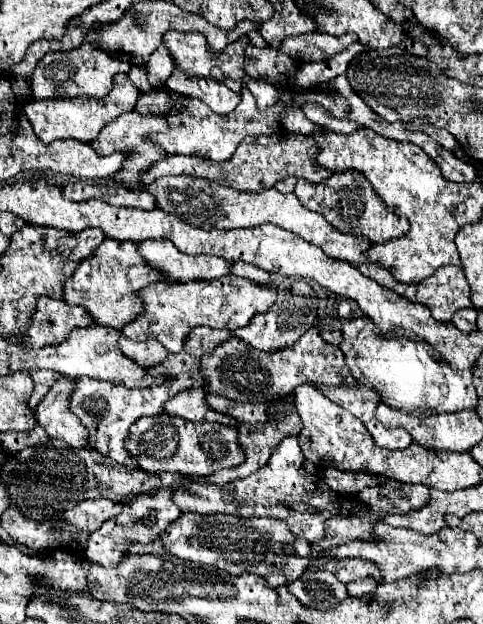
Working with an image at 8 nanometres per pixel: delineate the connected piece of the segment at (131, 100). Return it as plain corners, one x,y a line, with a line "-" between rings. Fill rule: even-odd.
117,74
117,78
113,80
113,90
109,92
109,96
105,98
81,98
81,96
73,96
73,98
45,98
45,100
29,100
25,104
25,114
29,116
29,122
33,124
35,134
45,142
51,144
53,140
65,140
65,138
73,138
73,140
81,140
81,142
91,142
97,138
99,130
113,122
117,116
129,112
135,108
139,100
139,90
135,88
135,84
129,80
127,74

